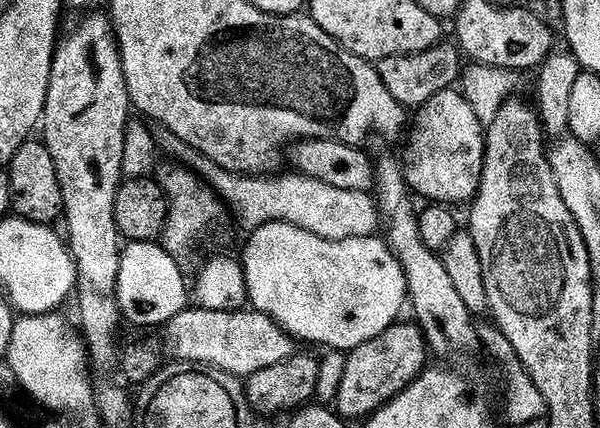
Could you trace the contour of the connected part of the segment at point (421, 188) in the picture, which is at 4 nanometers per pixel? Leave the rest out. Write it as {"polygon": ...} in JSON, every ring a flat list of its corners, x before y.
{"polygon":[[450,88,436,94,423,106,418,107,416,114,419,115,416,118,414,115,413,125,410,127,411,143,407,146,407,158,405,157,407,183,420,199,428,198,426,201,431,204,456,204,455,202,469,201,484,185,483,157,486,159,489,154,489,142,486,137,483,139,485,129,478,120,477,113,458,89]]}

